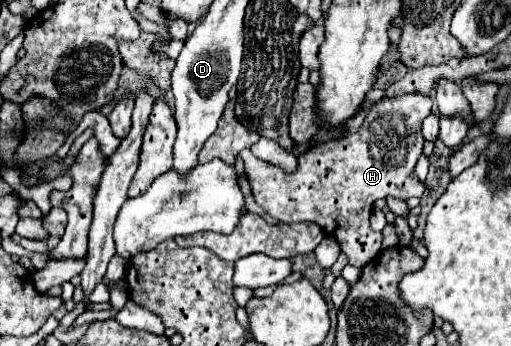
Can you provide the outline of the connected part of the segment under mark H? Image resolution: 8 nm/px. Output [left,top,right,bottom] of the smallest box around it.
[242,93,430,269]

